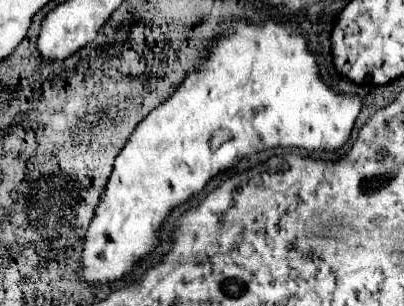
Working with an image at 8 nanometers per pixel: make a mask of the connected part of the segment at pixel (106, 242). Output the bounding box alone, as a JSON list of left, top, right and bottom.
[78,20,360,286]

